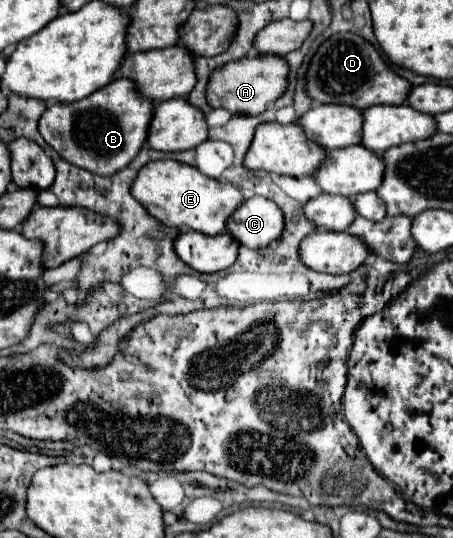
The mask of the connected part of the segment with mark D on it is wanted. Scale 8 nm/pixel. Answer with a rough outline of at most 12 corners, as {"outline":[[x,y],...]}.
{"outline":[[357,34],[321,44],[307,94],[403,104],[411,84]]}

